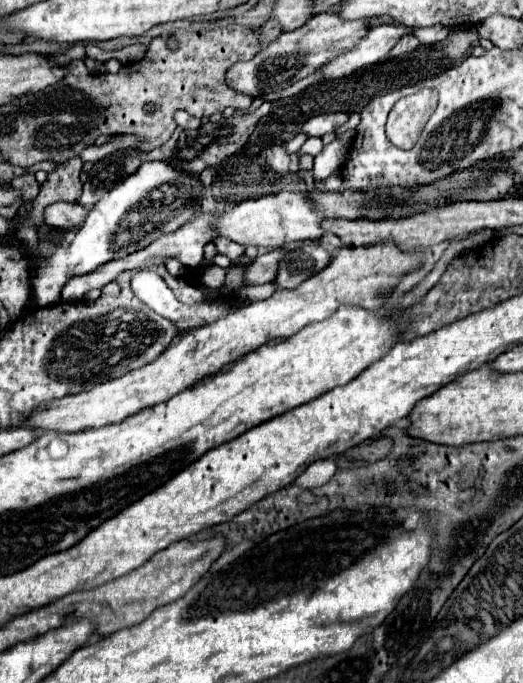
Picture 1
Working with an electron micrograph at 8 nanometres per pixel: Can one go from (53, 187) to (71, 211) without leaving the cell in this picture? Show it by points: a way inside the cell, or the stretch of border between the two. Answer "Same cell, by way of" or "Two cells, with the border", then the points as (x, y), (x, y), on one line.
Two cells, with the border (45, 223), (44, 212), (50, 204), (55, 204), (56, 202), (61, 201), (79, 202)

